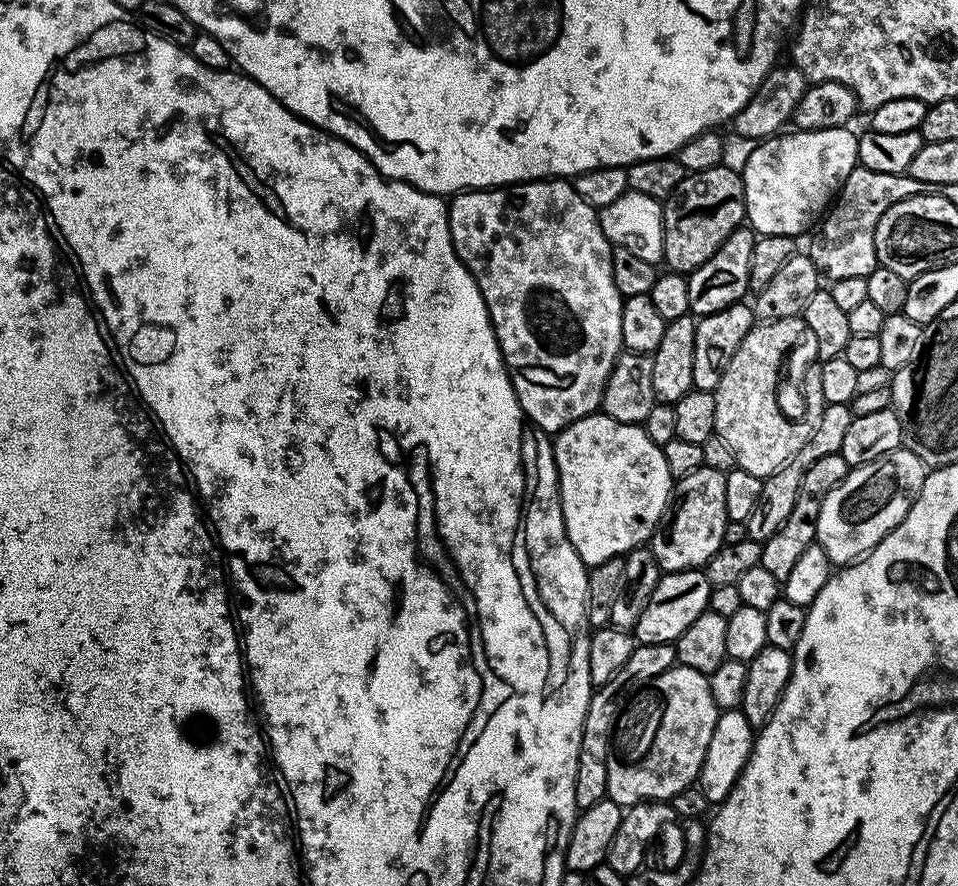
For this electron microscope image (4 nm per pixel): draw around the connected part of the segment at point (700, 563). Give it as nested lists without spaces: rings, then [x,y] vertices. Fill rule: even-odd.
[[[703,467],[675,481],[668,509],[652,531],[650,547],[661,573],[703,569],[724,544],[729,518],[726,514],[726,475]]]

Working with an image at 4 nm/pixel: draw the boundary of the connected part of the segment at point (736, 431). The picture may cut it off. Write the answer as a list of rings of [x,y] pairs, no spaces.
[[[800,316],[765,320],[757,323],[742,338],[742,346],[734,350],[722,382],[718,382],[714,393],[714,426],[716,435],[721,436],[734,450],[736,467],[761,478],[774,474],[808,440],[809,429],[799,428],[792,420],[784,417],[776,401],[776,383],[780,380],[780,367],[788,351],[805,335],[806,329]]]

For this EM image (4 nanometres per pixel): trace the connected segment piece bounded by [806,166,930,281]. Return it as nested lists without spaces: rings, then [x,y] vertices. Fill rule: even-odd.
[[[856,167],[836,193],[818,227],[811,233],[812,241],[806,248],[807,256],[814,262],[821,277],[829,281],[868,277],[878,267],[874,241],[882,214],[906,198],[925,195],[929,188],[926,182],[918,182],[907,174],[882,174]]]

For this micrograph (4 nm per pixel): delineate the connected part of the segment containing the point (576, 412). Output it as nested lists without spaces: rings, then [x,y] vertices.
[[[564,178],[525,180],[523,184],[505,184],[503,188],[465,190],[455,193],[447,201],[447,206],[450,238],[454,242],[454,250],[460,261],[466,266],[468,273],[474,278],[474,282],[486,302],[486,310],[489,318],[492,319],[492,328],[496,331],[496,341],[500,347],[504,365],[508,367],[508,377],[514,386],[516,397],[522,406],[525,417],[541,433],[555,434],[566,426],[593,415],[600,408],[600,403],[604,397],[604,387],[610,378],[610,370],[624,348],[622,342],[622,306],[625,302],[625,297],[621,296],[618,286],[614,286],[614,270],[610,270],[610,258],[614,246],[606,238],[606,234],[602,234],[597,209],[592,208],[586,202],[582,202],[578,190],[574,190],[572,183]]]

